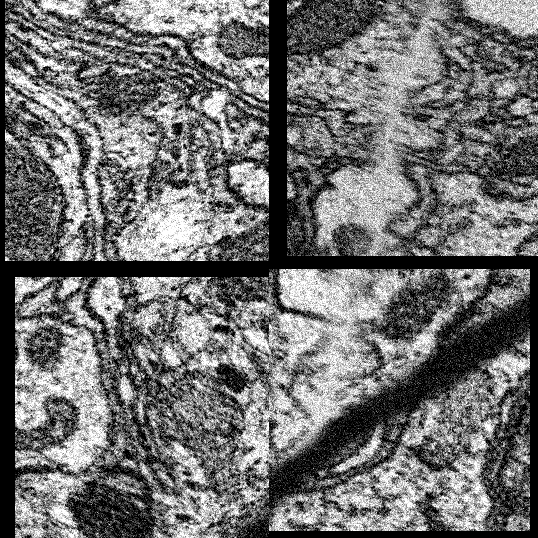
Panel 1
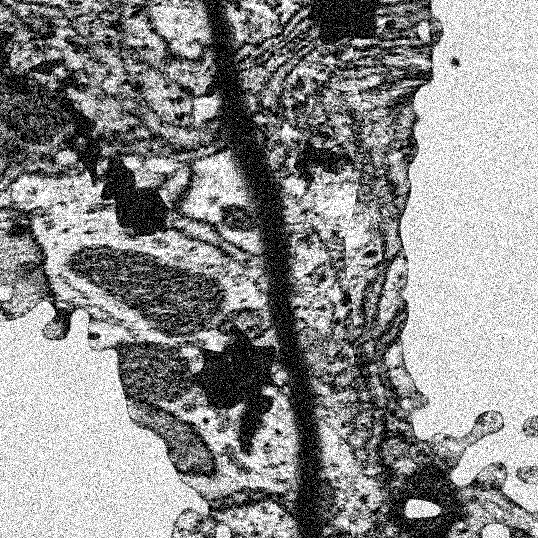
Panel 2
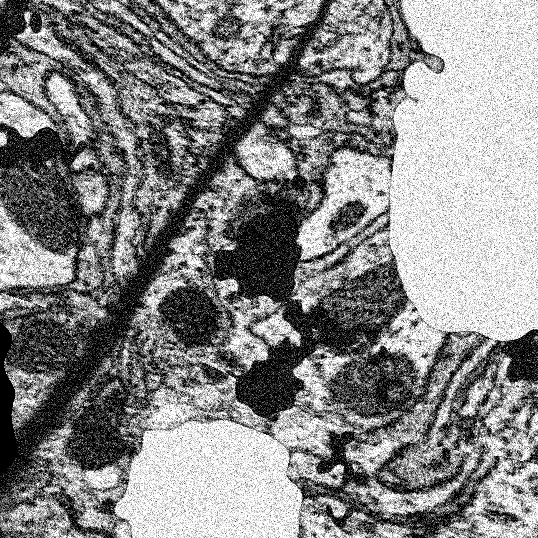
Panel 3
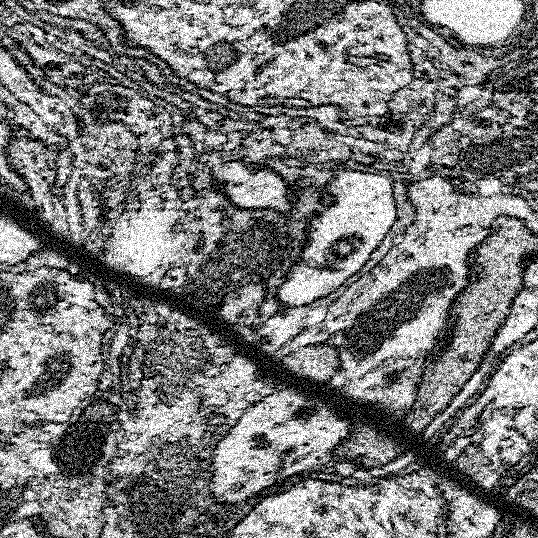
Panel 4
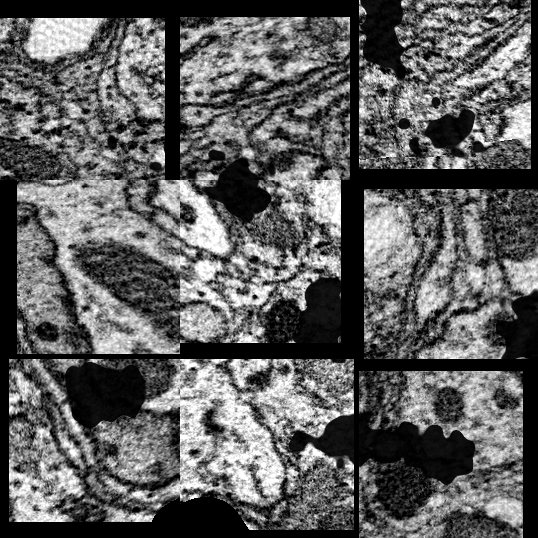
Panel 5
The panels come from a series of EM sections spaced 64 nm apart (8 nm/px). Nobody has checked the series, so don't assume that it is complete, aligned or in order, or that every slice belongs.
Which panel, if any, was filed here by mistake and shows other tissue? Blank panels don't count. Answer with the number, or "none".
none

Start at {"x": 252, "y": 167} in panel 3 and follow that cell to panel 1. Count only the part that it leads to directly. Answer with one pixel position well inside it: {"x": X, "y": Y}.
{"x": 259, "y": 185}

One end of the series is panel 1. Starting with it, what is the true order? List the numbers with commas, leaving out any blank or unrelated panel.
1, 4, 5, 2, 3

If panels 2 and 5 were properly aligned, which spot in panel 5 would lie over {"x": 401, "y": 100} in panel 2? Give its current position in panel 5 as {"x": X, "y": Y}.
{"x": 433, "y": 82}

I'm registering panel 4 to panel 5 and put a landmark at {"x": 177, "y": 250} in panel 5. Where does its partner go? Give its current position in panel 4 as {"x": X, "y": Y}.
{"x": 385, "y": 270}

